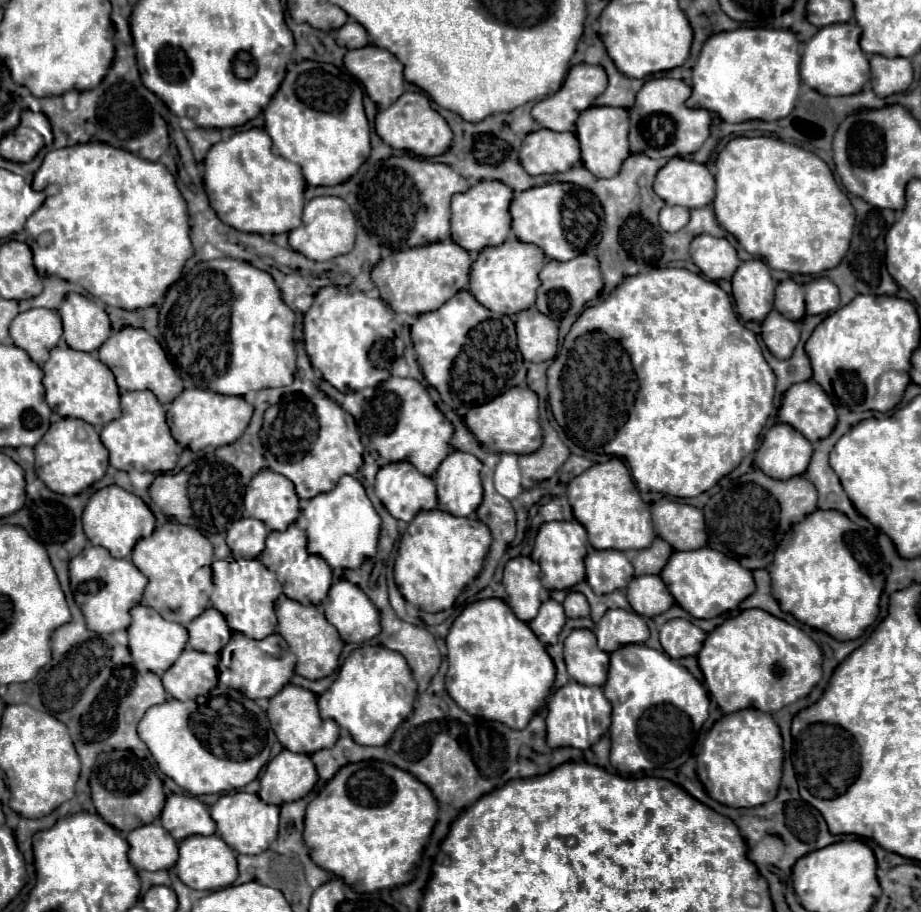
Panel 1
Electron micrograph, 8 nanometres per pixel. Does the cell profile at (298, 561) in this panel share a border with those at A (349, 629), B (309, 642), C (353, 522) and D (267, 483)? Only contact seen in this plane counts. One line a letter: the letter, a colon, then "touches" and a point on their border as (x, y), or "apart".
A: touches (330, 585)
B: touches (300, 601)
C: touches (317, 555)
D: touches (284, 529)

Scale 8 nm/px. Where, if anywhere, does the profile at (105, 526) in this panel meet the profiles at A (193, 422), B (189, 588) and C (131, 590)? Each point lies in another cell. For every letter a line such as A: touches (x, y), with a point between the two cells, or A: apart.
A: apart
B: touches (140, 539)
C: touches (109, 551)

